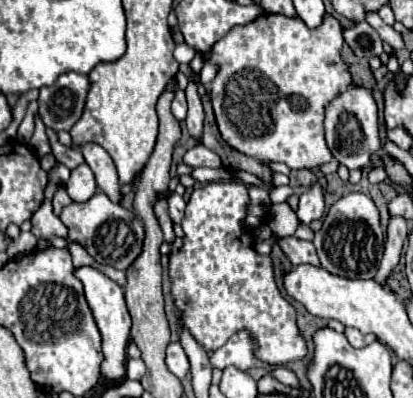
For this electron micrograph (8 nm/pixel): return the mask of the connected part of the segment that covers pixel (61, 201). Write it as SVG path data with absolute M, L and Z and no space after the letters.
M59 189L59 191L53 195L53 211L55 211L55 215L59 215L61 209L67 207L69 203L71 203L71 197L67 195L67 191L65 191L65 189Z

